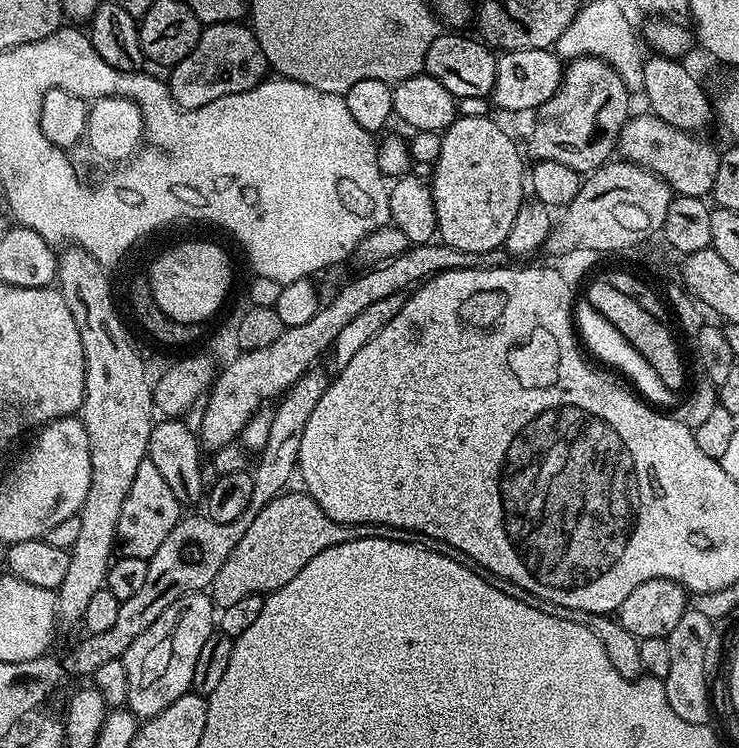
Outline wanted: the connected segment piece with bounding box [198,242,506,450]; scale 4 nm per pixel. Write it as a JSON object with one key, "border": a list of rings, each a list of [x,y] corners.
{"border":[[[431,242],[413,244],[387,262],[369,267],[369,272],[362,273],[342,287],[340,293],[328,305],[325,303],[320,306],[310,322],[285,328],[282,334],[278,334],[276,341],[270,342],[270,346],[262,346],[262,350],[241,352],[236,361],[219,369],[200,412],[198,439],[201,445],[205,449],[210,448],[209,450],[229,447],[235,441],[232,439],[235,436],[237,439],[249,420],[263,409],[260,407],[263,406],[264,400],[275,401],[295,386],[298,378],[305,376],[315,365],[312,363],[323,352],[325,355],[331,349],[338,334],[342,334],[342,329],[346,327],[346,322],[351,322],[357,314],[362,314],[366,306],[379,302],[382,298],[390,298],[390,294],[395,292],[411,289],[439,272],[449,272],[455,268],[498,268],[505,260],[505,253],[500,250],[467,252],[443,242]]]}

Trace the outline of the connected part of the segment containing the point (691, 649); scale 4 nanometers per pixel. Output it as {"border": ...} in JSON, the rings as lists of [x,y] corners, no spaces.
{"border":[[[689,610],[682,614],[682,622],[666,637],[670,646],[670,674],[663,680],[666,702],[674,714],[685,722],[708,724],[712,716],[712,700],[708,697],[708,643],[714,635],[714,620],[704,612]]]}

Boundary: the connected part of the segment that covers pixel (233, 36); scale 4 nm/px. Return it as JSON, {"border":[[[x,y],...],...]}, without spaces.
{"border":[[[244,22],[230,24],[209,24],[203,29],[190,54],[177,64],[171,65],[166,83],[174,102],[179,108],[194,110],[198,106],[206,106],[206,102],[214,102],[214,98],[226,98],[226,94],[238,94],[242,90],[250,90],[258,86],[269,75],[270,69],[266,54],[262,54],[262,46],[258,46],[258,38],[251,27]]]}

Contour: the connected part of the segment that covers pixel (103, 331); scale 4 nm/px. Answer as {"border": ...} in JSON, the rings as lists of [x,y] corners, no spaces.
{"border":[[[64,250],[58,256],[58,290],[64,295],[66,306],[70,306],[70,314],[74,314],[74,322],[78,326],[78,334],[82,338],[82,354],[84,355],[84,373],[86,382],[84,383],[84,404],[79,410],[79,415],[84,421],[84,429],[90,442],[90,466],[92,467],[92,477],[90,478],[90,490],[86,490],[84,505],[80,507],[79,518],[82,527],[78,533],[78,542],[70,549],[68,557],[70,558],[70,570],[66,570],[66,578],[62,578],[62,586],[55,589],[56,594],[56,619],[61,625],[76,624],[83,621],[86,614],[86,606],[90,602],[93,594],[98,594],[100,588],[105,587],[108,578],[108,565],[114,556],[114,545],[116,543],[116,527],[118,526],[118,514],[122,514],[122,502],[126,502],[126,494],[130,494],[130,485],[134,482],[134,474],[138,472],[138,466],[142,466],[148,454],[148,443],[150,442],[150,430],[154,423],[154,405],[153,405],[153,381],[145,379],[146,360],[140,357],[140,352],[136,349],[136,344],[132,341],[132,336],[128,333],[126,325],[120,321],[120,316],[116,313],[116,304],[112,301],[112,284],[108,281],[105,265],[83,250]]]}

